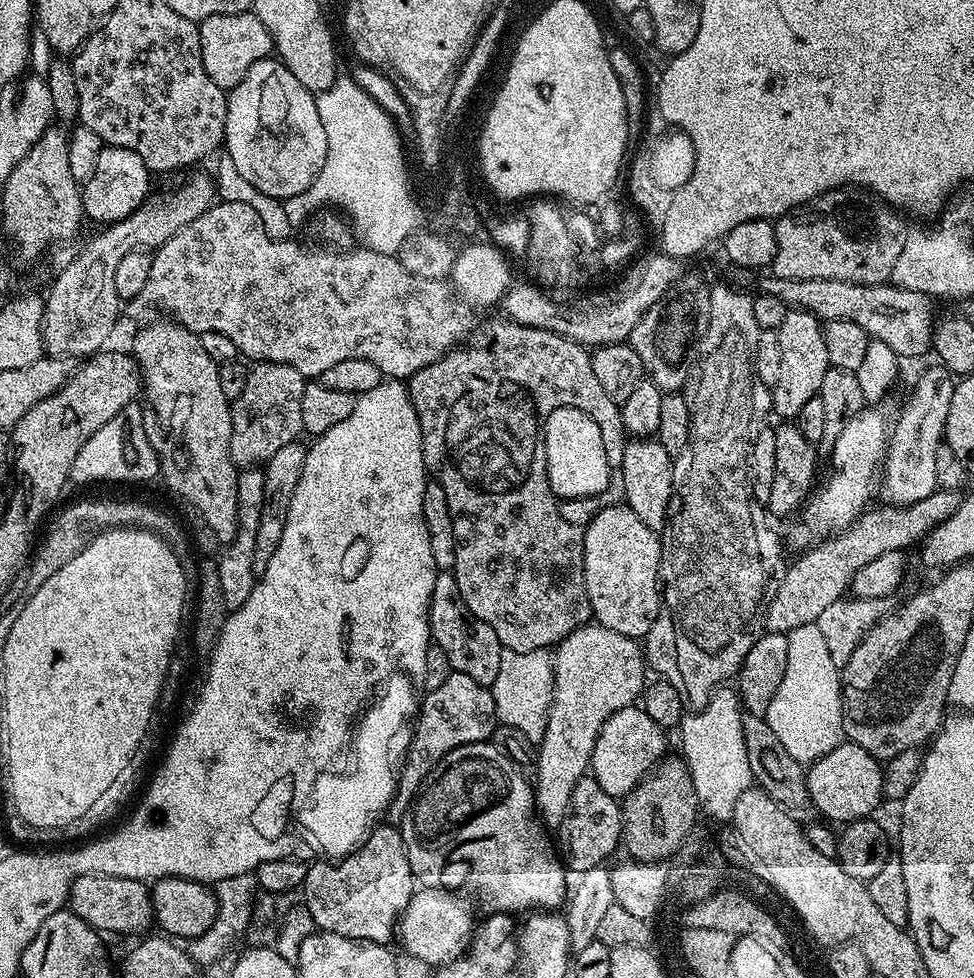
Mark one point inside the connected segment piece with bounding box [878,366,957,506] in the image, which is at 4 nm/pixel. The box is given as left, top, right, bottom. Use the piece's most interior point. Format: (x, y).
(908, 475)

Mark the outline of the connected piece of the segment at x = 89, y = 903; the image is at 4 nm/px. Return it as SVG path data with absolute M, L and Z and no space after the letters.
M86 874L71 886L67 903L87 924L101 934L107 932L140 932L153 923L152 894L149 885L142 880L95 876Z

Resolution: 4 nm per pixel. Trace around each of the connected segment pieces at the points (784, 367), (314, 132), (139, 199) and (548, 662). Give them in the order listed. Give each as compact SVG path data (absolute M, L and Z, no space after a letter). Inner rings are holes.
M793 308L786 314L782 326L775 329L778 334L778 346L782 349L782 363L778 373L778 382L770 389L772 393L771 411L777 412L780 418L795 418L802 406L819 394L822 378L830 365L826 354L824 324L814 314Z
M269 58L266 60L259 60L254 62L254 66L250 66L250 70L246 74L246 78L242 78L242 82L238 82L238 86L231 89L227 93L228 109L226 110L226 130L224 131L223 147L228 148L228 156L232 159L232 164L236 167L236 172L253 188L256 192L261 192L264 196L269 196L272 200L277 202L286 201L294 195L302 194L306 191L311 183L314 182L318 176L319 171L326 162L326 130L322 126L322 121L319 118L318 106L316 105L317 97L313 93L306 90L306 86L302 86L302 82L298 82L298 78L294 78L294 74L290 74L290 70L284 64L281 64L279 59Z
M101 147L98 154L96 172L86 181L83 181L80 197L84 207L84 215L89 221L93 220L96 226L117 224L130 214L134 214L149 199L148 179L150 173L146 162L134 154L134 150L125 148Z
M505 648L502 652L498 676L490 686L497 721L522 731L533 744L538 744L544 734L549 706L552 704L553 659L549 649L522 652Z

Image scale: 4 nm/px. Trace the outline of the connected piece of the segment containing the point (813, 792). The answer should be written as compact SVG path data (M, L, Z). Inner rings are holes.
M842 742L834 750L830 750L830 754L813 760L806 775L810 798L814 802L817 813L825 821L863 820L871 817L875 813L872 811L882 804L884 770L881 761L875 760L866 750L862 750L862 746L857 744Z

